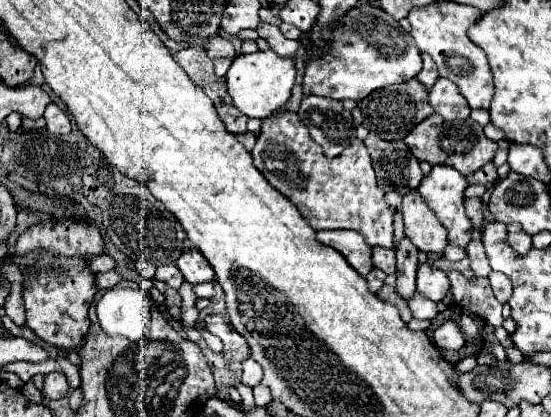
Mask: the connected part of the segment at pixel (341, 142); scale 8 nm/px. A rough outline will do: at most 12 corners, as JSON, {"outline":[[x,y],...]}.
{"outline":[[309,95],[299,117],[327,157],[355,137],[341,101]]}

